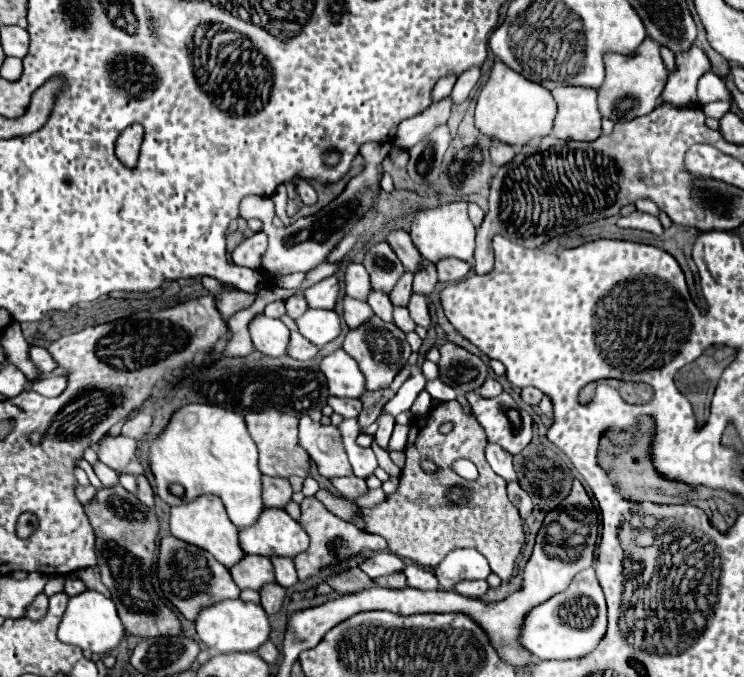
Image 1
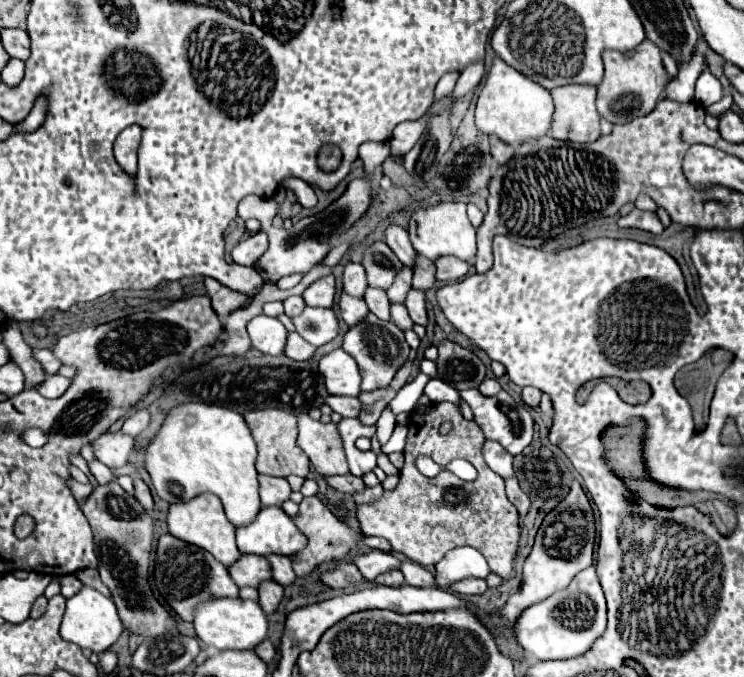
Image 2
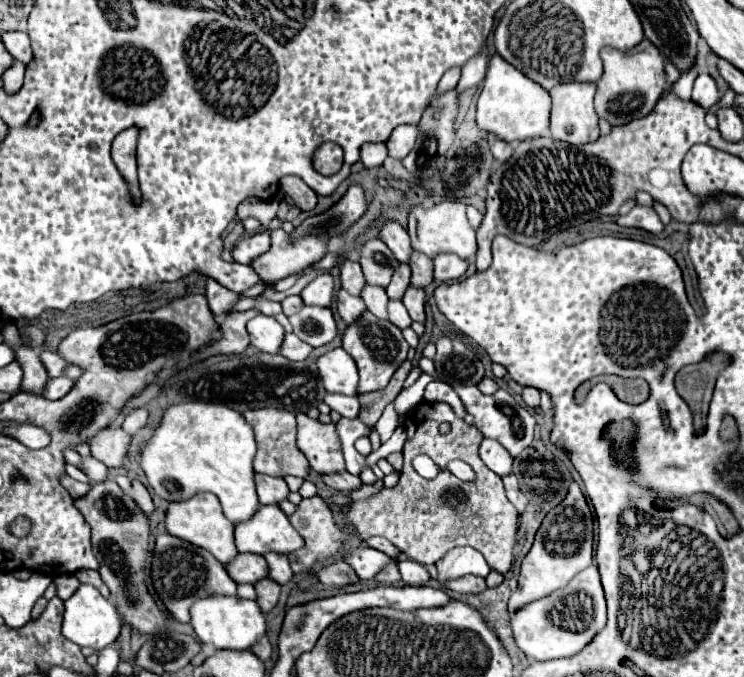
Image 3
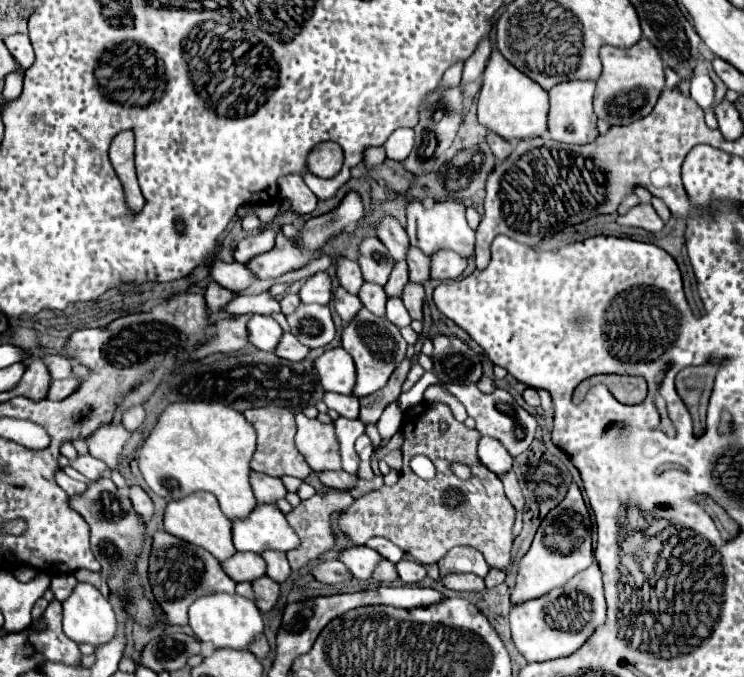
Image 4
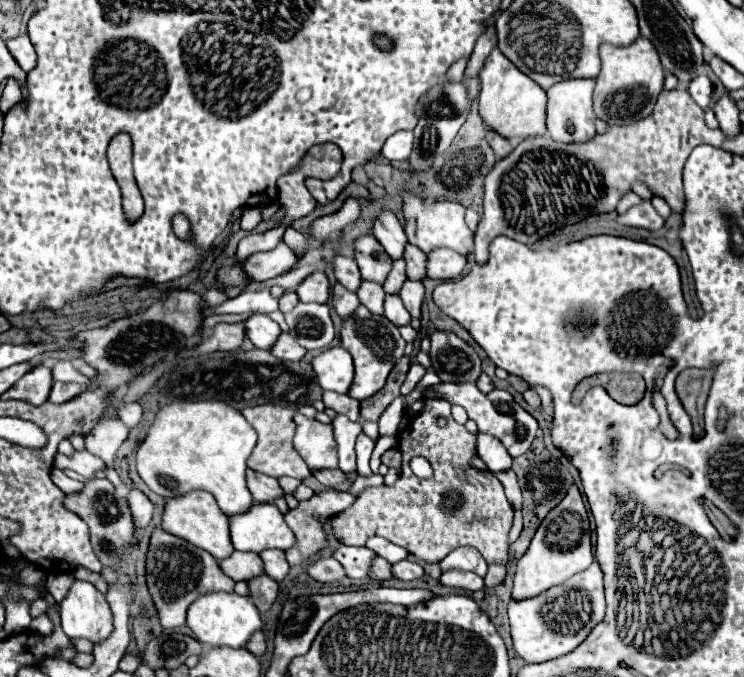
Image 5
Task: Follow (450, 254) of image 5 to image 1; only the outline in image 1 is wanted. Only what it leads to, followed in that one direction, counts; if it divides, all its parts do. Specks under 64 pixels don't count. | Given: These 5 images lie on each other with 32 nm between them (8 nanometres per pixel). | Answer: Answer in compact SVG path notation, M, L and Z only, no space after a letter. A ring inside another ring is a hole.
M442 258L436 262L440 282L458 282L470 272L470 264L458 258Z

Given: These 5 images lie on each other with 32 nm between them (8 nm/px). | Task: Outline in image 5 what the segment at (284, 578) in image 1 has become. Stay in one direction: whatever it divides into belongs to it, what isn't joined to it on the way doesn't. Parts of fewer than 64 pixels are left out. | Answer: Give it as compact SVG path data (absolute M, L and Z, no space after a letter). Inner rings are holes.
M264 550L260 552L260 558L264 560L264 572L280 582L288 574L288 562L282 550Z

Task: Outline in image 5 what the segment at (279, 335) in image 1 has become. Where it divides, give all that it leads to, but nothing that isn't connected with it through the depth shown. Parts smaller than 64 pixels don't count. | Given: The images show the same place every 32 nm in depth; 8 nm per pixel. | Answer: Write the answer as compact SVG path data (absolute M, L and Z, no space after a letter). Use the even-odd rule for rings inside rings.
M252 314L244 322L244 328L246 328L246 336L250 338L250 342L262 350L268 350L282 332L280 326L266 314Z

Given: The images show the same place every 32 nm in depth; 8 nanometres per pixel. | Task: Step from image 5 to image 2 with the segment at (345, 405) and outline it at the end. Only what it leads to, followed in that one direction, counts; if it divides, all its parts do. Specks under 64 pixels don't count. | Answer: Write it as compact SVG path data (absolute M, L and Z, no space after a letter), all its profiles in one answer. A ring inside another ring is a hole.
M328 396L326 404L344 418L356 418L360 412L360 400L350 396Z

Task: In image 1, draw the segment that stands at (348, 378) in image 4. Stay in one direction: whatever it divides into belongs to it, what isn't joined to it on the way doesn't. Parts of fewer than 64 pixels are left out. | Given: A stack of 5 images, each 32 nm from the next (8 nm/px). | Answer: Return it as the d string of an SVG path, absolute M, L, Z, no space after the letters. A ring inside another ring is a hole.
M336 350L322 358L320 370L326 376L326 384L332 396L340 398L360 398L364 390L364 374L360 372L356 360L344 350Z

